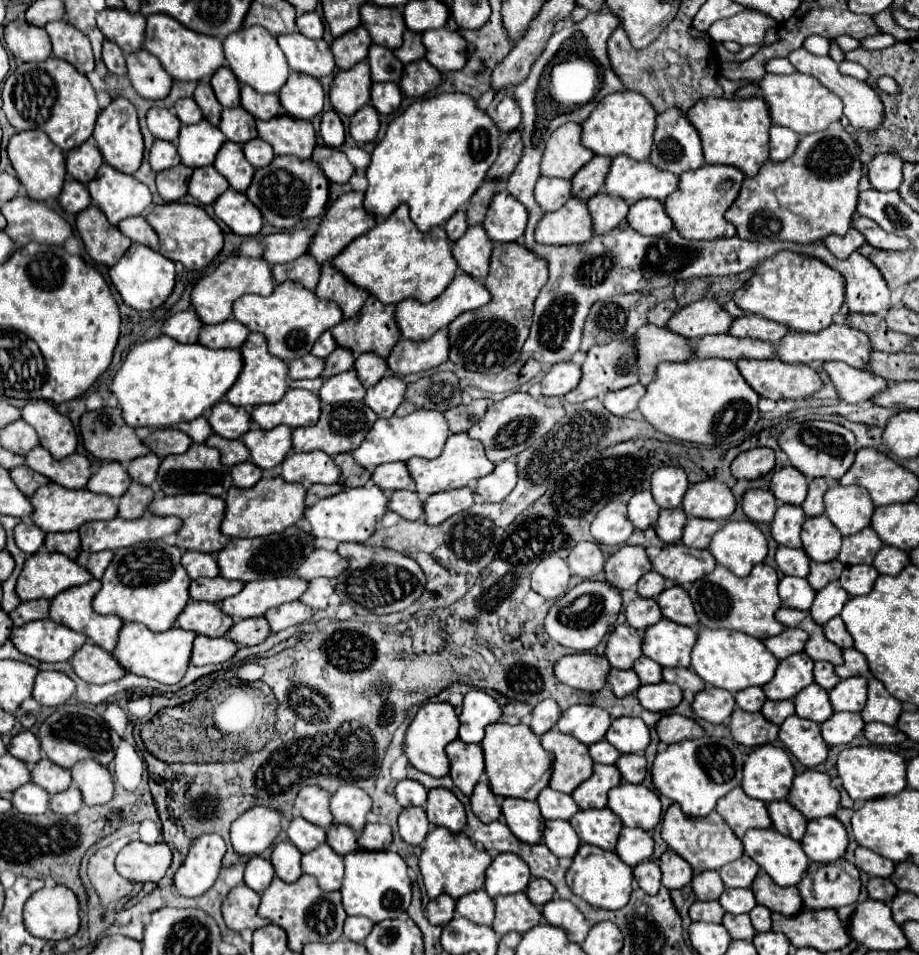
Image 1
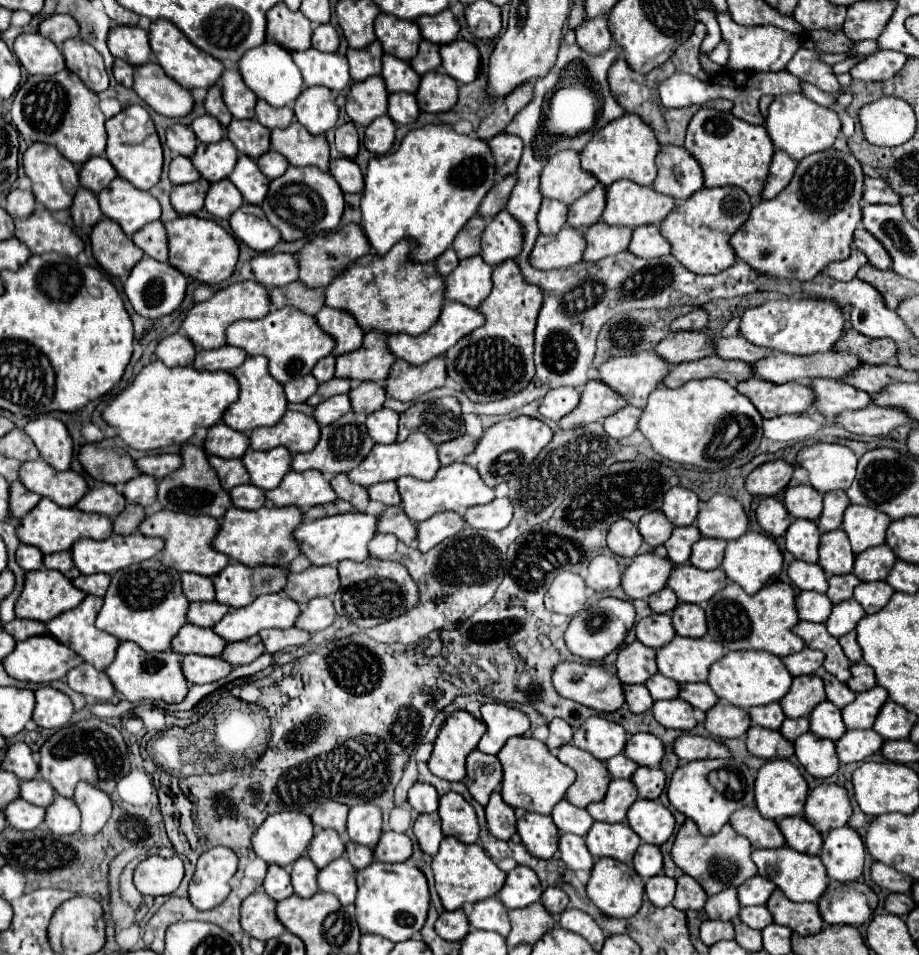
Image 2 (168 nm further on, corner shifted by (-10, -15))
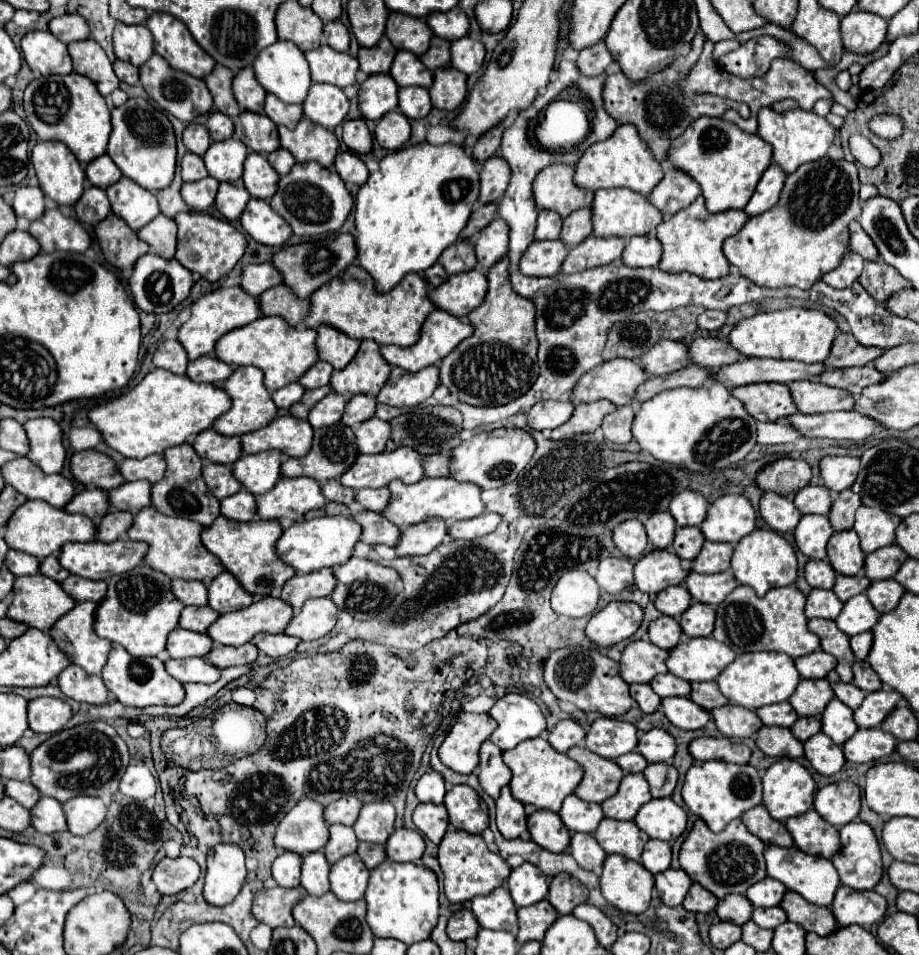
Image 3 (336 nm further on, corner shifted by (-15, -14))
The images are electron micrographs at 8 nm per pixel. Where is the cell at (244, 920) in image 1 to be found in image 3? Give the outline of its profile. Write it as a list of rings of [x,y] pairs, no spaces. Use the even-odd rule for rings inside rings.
[[[273,887],[273,889],[261,889],[253,899],[253,915],[257,921],[275,927],[291,927],[293,921],[293,907],[307,895],[303,887]]]

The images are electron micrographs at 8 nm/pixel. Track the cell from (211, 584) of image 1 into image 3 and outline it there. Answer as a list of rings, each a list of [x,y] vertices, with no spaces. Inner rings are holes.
[[[185,607],[179,617],[179,627],[205,633],[207,627],[217,621],[217,617],[219,613],[213,611],[211,607]]]

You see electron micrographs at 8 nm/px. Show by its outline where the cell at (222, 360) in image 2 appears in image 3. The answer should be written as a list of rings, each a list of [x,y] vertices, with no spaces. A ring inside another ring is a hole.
[[[199,357],[195,361],[189,361],[185,375],[195,383],[221,385],[231,373],[233,373],[233,367],[223,361],[215,357]]]

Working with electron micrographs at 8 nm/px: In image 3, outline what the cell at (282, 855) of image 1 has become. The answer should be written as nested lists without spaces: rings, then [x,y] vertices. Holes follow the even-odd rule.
[[[321,851],[307,853],[303,857],[301,885],[309,895],[325,895],[329,891],[329,869],[325,855]]]

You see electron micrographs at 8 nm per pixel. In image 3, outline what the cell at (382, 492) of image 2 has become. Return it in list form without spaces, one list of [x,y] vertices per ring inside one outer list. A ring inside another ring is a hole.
[[[381,487],[381,489],[361,489],[361,491],[355,493],[355,503],[359,503],[367,511],[381,513],[383,507],[387,507],[387,503],[389,503],[387,487]]]

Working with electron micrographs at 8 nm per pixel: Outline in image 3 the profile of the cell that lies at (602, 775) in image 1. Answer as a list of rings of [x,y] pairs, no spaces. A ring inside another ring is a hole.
[[[629,773],[623,777],[617,795],[603,801],[603,813],[611,819],[633,819],[639,807],[651,801],[649,783],[643,773]]]

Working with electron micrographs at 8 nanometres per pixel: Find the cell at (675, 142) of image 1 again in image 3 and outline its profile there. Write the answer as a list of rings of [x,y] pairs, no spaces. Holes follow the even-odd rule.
[[[671,167],[671,171],[665,171],[661,183],[647,195],[647,201],[655,205],[663,217],[669,217],[689,207],[699,197],[699,193],[699,185],[689,175]]]

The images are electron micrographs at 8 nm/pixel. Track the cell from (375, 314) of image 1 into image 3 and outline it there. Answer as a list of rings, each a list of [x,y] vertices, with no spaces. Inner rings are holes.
[[[361,341],[355,359],[343,369],[331,375],[331,389],[339,395],[377,395],[385,381],[389,379],[391,367],[383,361],[379,345],[375,341]]]

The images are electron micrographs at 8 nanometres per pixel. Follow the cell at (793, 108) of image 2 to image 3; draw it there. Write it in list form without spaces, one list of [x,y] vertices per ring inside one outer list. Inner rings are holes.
[[[763,107],[763,111],[759,111],[757,135],[773,147],[775,163],[785,173],[793,173],[793,171],[797,171],[799,165],[819,161],[821,157],[825,157],[829,145],[835,139],[835,129],[827,123],[825,117],[819,117],[813,111],[791,109],[785,113],[775,113],[771,107]]]

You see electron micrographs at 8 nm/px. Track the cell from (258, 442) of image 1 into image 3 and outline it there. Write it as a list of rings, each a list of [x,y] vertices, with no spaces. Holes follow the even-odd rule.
[[[263,451],[255,455],[241,455],[233,465],[233,477],[253,495],[267,493],[279,481],[281,473],[281,451]]]

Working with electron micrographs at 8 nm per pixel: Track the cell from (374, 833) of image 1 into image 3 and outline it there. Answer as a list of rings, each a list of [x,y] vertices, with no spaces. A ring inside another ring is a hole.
[[[407,827],[395,829],[387,841],[387,857],[391,861],[419,861],[425,851],[425,841],[417,831]]]

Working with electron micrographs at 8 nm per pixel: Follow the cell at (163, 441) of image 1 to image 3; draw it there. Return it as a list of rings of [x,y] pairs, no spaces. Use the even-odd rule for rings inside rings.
[[[151,455],[147,459],[123,459],[117,463],[117,469],[125,481],[145,479],[149,483],[157,483],[165,473],[165,461],[163,455]]]

